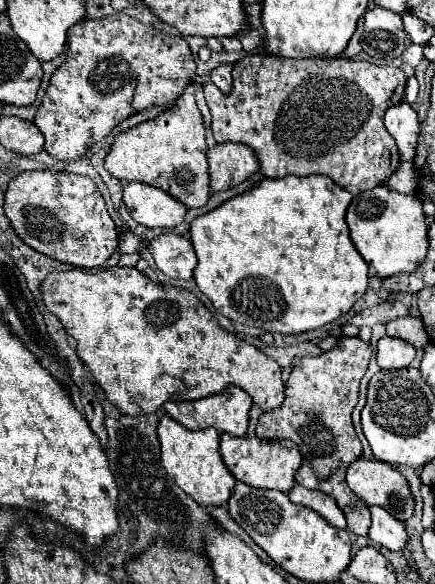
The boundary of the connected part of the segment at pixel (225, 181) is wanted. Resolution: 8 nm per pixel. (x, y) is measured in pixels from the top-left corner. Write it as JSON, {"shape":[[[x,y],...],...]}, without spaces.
{"shape":[[[217,144],[207,150],[211,190],[221,192],[239,186],[259,170],[255,152],[245,144]]]}

